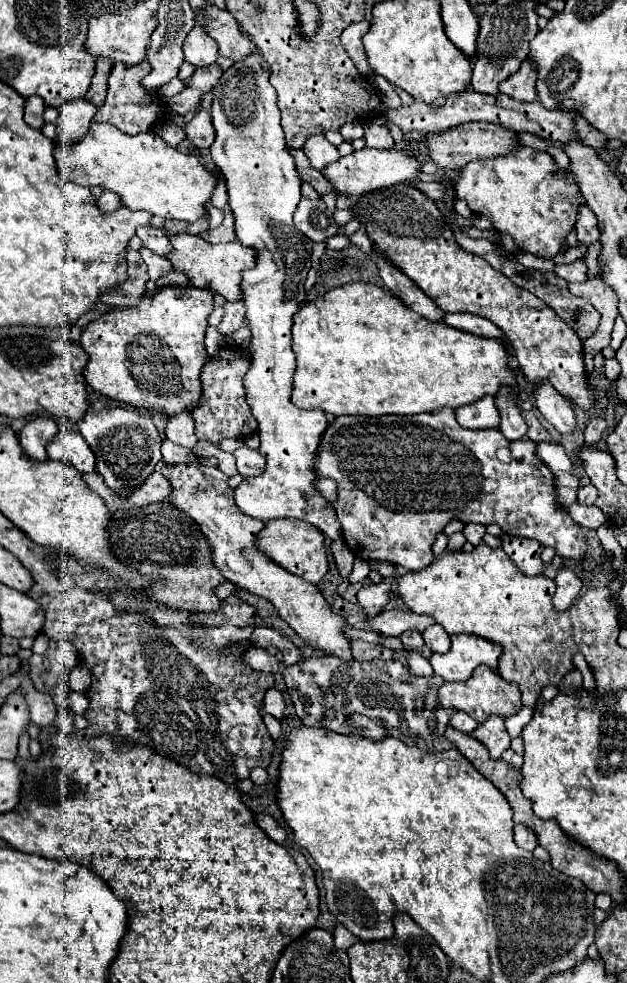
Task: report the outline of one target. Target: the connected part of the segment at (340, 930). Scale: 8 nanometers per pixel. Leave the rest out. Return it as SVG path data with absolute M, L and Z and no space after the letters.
M337 925L335 929L333 929L333 937L335 937L335 945L339 947L339 949L349 949L355 941L357 941L357 937L349 931L349 929L345 929L343 925Z

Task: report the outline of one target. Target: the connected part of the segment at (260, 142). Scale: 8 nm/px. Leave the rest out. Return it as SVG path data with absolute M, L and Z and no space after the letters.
M251 53L249 57L233 63L223 77L219 79L211 109L211 119L215 127L215 141L211 145L211 159L213 163L223 171L223 177L227 181L227 193L229 193L229 207L235 215L235 233L241 245L251 247L257 251L257 267L243 271L241 281L241 295L245 303L245 319L251 329L251 367L245 375L245 391L247 391L247 403L253 411L253 417L257 419L257 431L259 431L259 451L265 457L265 471L257 477L245 477L241 485L235 489L235 503L241 513L269 521L269 519L301 519L311 525L315 525L325 537L329 539L341 539L341 529L337 523L337 515L333 507L327 503L327 499L313 487L313 481L317 475L313 475L313 461L315 451L319 447L321 435L327 427L327 417L319 409L299 409L291 403L291 389L293 389L293 373L295 373L295 355L291 349L291 323L293 315L297 313L299 305L305 301L305 289L303 283L307 279L307 271L311 269L311 249L313 243L297 231L293 225L293 213L297 209L297 203L301 199L301 179L295 171L293 157L287 151L283 129L281 129L281 117L279 107L275 99L275 89L269 83L269 65L259 53Z

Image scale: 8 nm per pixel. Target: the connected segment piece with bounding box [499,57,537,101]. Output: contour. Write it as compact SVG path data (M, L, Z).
M527 57L521 63L521 69L517 73L513 73L505 81L501 81L499 91L505 91L507 95L513 95L513 99L533 101L533 99L537 99L537 95L535 95L535 81L537 81L535 63Z

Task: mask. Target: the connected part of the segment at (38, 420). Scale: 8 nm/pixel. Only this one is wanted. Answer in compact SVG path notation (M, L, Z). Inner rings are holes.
M33 417L21 429L19 441L21 441L25 455L29 455L31 459L43 461L43 459L47 459L45 445L55 435L57 435L57 423L55 423L53 417Z

